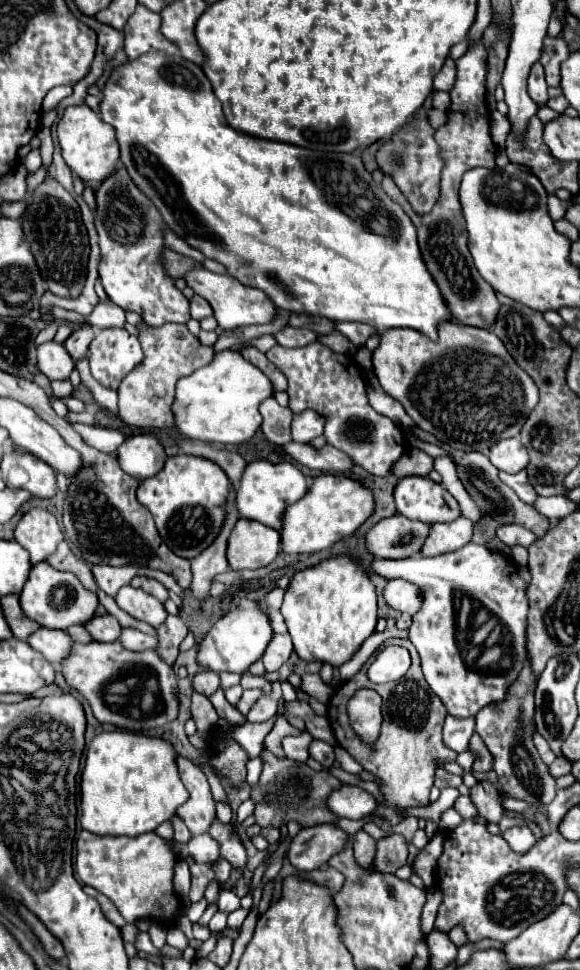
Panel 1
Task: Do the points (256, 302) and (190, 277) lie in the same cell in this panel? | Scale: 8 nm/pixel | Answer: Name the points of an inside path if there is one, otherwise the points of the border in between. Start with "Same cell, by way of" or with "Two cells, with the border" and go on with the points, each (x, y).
Same cell, by way of (205, 279)

